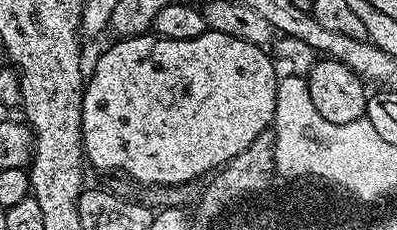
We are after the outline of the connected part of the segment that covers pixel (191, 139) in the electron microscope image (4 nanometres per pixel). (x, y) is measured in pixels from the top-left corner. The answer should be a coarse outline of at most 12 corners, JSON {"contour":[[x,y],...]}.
{"contour":[[211,30],[115,41],[83,151],[170,188],[276,118],[277,65]]}

